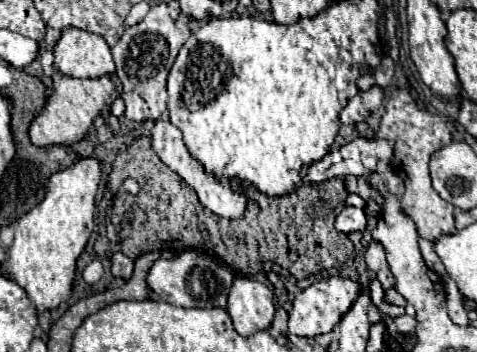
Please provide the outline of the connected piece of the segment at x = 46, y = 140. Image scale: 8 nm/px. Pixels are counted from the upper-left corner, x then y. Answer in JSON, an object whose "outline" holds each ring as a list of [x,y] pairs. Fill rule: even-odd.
{"outline":[[[66,75],[54,77],[54,93],[46,101],[40,115],[30,125],[30,139],[38,147],[50,147],[50,145],[72,145],[74,141],[82,141],[92,127],[92,121],[104,111],[104,107],[110,107],[112,101],[120,95],[116,85],[110,77],[100,79],[74,79]]]}

